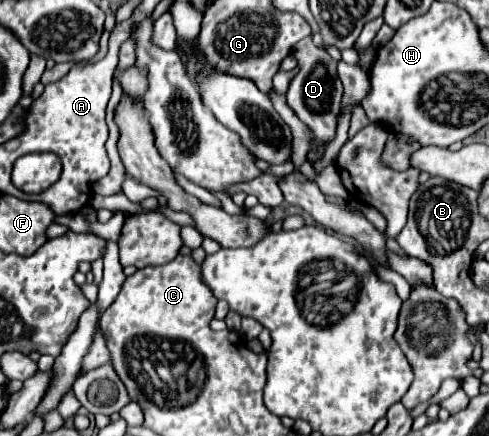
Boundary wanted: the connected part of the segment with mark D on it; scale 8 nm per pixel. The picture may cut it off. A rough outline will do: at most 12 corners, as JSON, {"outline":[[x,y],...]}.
{"outline":[[299,40],[287,104],[315,142],[335,138],[337,60]]}

